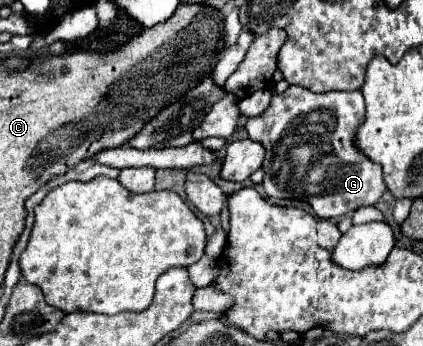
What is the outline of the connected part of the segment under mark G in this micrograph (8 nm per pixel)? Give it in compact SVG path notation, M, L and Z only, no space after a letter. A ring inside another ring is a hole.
M288 86L284 94L274 94L268 110L256 118L250 118L246 124L250 140L260 142L266 150L266 158L262 164L262 186L266 194L272 198L308 202L316 216L324 220L346 216L362 206L374 206L386 192L382 166L362 156L352 142L352 134L364 122L364 112L366 104L360 90L314 94L300 86ZM328 134L332 144L332 156L338 158L338 166L332 166L332 170L322 176L306 176L306 164L316 166L318 162L324 162L322 156L326 152L322 150L324 144L320 142L320 138ZM306 140L310 140L310 144L306 144Z

